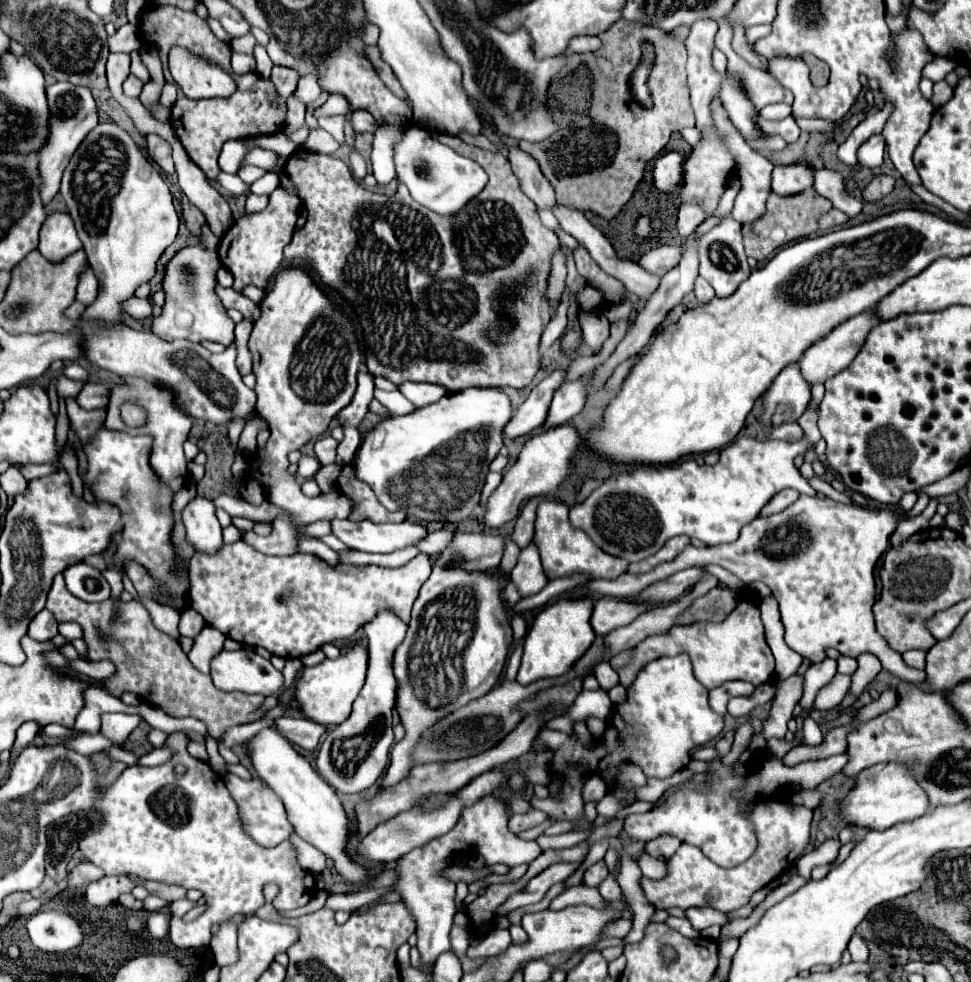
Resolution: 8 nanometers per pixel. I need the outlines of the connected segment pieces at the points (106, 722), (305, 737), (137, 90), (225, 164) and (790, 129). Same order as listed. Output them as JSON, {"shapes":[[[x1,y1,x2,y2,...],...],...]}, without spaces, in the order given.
{"shapes":[[[103,714,101,722,103,736,115,744,125,744,127,736,145,720,141,714]],[[281,716,275,720,277,730,295,746,303,748,303,750,315,750,317,744,321,742,321,736,327,732,327,728,323,724,311,722,307,718,287,718]],[[133,74,123,82,123,92,125,92,127,96,139,96,139,94,141,94,141,88,143,88,141,80,137,80]],[[229,140,223,144,221,150,221,170,227,170,231,174,237,172,243,156,247,152,247,146,241,140]],[[787,116,785,120,781,120,781,122,767,122,767,120,757,120,759,122,759,126,767,132,767,134,779,134,785,142,789,142,789,144,793,144,793,142,797,142,797,138,799,138,799,134,801,134,801,130,799,130,799,126,797,126,797,122,793,120,793,116]]]}

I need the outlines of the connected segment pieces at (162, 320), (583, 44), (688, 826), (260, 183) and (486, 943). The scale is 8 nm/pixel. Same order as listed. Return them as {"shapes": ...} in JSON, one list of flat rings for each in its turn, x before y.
{"shapes":[[[203,246,183,248,175,254,175,258,165,268,163,290,167,294,163,312,153,318,153,332,163,340,177,340,187,338,191,342,219,342,223,346,233,344,233,330,235,322,229,318,227,310,223,308,219,296,215,294,215,272,221,268,217,252,205,250]],[[579,36,569,42,569,48,573,52,595,52,599,50,599,46,601,46,601,40,597,36]],[[757,754,757,758,750,762,750,769,745,776,736,776,732,765,723,766,720,760,713,761,708,770,711,775,706,779,710,786,709,794,681,790,655,810,649,810,645,814,629,814,625,820,629,836,635,840,649,842,661,834,673,834,681,842,699,846,707,858,711,858,715,864,723,868,731,868,745,862,745,858,751,856,755,850,755,834,751,830,751,824,745,820,743,810,747,804,752,804,755,800,745,801,735,798,733,792,745,786,747,776,757,768,761,759]],[[267,172,263,178,259,178,255,184,251,184,251,192,255,194,271,194,279,186,279,178,273,172]],[[493,929,477,947,469,947,467,956,470,959,479,957,497,956,510,946,511,937,508,929]]]}

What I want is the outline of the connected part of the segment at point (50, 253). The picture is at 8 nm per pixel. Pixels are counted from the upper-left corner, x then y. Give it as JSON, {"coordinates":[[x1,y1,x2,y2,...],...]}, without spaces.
{"coordinates":[[61,212,49,214,41,226,39,252,51,262,61,262,63,258,67,258,79,248,81,242,71,216]]}

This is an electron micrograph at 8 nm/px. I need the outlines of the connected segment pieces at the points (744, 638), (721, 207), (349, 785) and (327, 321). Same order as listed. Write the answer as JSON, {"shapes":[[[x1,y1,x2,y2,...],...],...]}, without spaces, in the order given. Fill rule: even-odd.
{"shapes":[[[745,590,737,608,723,622,695,622,689,626,673,626,667,634,653,634,643,642,639,642,633,648,631,662,617,670,621,684,629,688,643,666,647,666,657,658,677,656,681,652,689,654,693,662,693,674,707,690,713,690,715,686,721,686,727,680,747,680,755,686,761,686,773,680,775,674,773,654,763,636,759,602,755,600,755,594,749,590]],[[736,174,731,183,731,186,729,187,728,190,724,192,723,196,720,199,717,209,713,213,715,217,723,219,731,214,735,198,739,192,740,187,741,187,740,178]],[[379,612,377,618,363,626,367,634,367,650,369,650,369,664,367,664,367,680,353,704,351,716,339,724,321,744,317,754,317,772,325,778,329,786,343,794,363,792,375,786,387,768,389,762,389,748,393,746,393,706,395,706,395,692,397,682,391,668,391,658,395,646,403,642,407,624,395,618,391,612]],[[281,270,275,276,271,290,261,302,261,316,253,324,249,350,253,354,253,374,257,376,257,412,269,422,271,438,259,458,251,458,247,472,267,492,267,500,293,512,293,518,273,520,273,532,259,550,271,556,297,552,297,528,331,518,347,518,355,504,339,492,307,498,293,474,287,474,287,454,299,450,311,438,323,434,335,414,345,408,357,388,357,366,363,356,357,352,357,342,351,324,331,304,331,300,313,284,303,270]]]}

